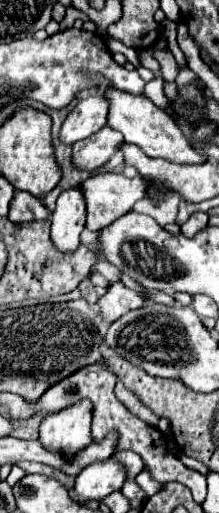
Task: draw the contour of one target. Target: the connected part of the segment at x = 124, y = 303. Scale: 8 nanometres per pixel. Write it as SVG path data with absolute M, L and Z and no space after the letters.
M123 282L111 284L109 290L99 300L99 308L101 308L103 320L111 324L117 318L121 318L125 312L135 310L135 308L141 308L147 302L141 292L143 292L141 286L139 286L139 292L137 292L137 290L127 288Z

